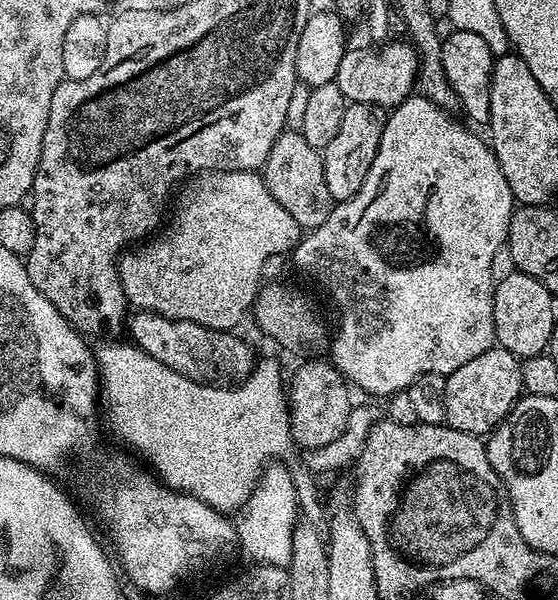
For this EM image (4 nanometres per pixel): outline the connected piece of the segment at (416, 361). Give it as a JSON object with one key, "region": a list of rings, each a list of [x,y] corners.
{"region":[[[417,92],[404,99],[387,115],[387,123],[381,132],[381,144],[377,148],[377,156],[373,156],[373,164],[369,168],[369,176],[365,176],[365,184],[361,184],[361,192],[344,202],[336,202],[329,212],[329,220],[325,224],[314,227],[308,236],[300,237],[293,251],[295,266],[303,274],[308,274],[325,293],[331,297],[335,310],[339,313],[339,331],[334,331],[329,347],[329,358],[336,370],[352,387],[360,386],[367,394],[401,394],[406,392],[421,376],[426,374],[448,375],[461,364],[469,364],[481,352],[496,345],[495,325],[493,324],[493,296],[495,284],[489,268],[493,264],[493,255],[497,248],[505,245],[511,215],[517,209],[515,193],[509,188],[509,180],[505,180],[505,172],[501,172],[501,164],[495,151],[486,141],[483,142],[470,130],[470,125],[462,126],[448,111],[442,110],[433,100],[423,98]]]}

